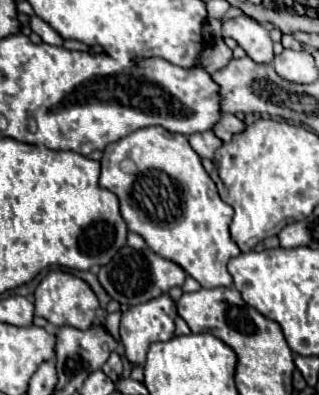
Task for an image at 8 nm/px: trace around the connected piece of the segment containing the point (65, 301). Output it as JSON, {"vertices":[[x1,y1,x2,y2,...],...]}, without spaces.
{"vertices":[[59,269,49,271,45,275,45,279,39,283,39,287,35,289,35,315,47,319,55,327,71,325,77,329,85,329,93,323,97,307,99,307,99,301,95,297,95,293,91,291,91,287,85,281,81,281,79,277,73,277]]}

